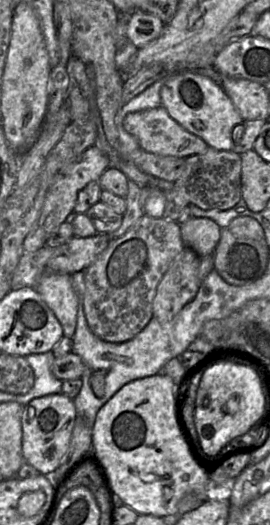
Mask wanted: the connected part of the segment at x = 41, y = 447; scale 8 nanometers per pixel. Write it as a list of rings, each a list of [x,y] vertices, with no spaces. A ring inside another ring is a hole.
[[[63,393],[35,398],[23,407],[21,415],[24,461],[45,476],[51,476],[64,462],[77,422],[73,399]]]

